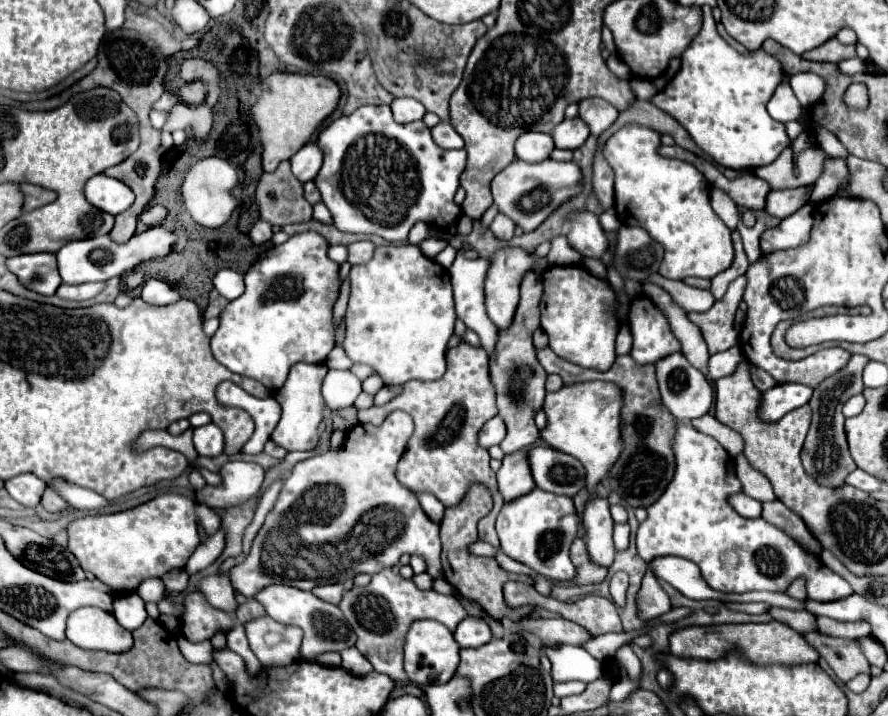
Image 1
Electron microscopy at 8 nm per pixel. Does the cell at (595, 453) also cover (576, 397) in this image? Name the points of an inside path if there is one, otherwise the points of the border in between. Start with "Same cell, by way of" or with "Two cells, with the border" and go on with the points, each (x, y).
Same cell, by way of (591, 441)

